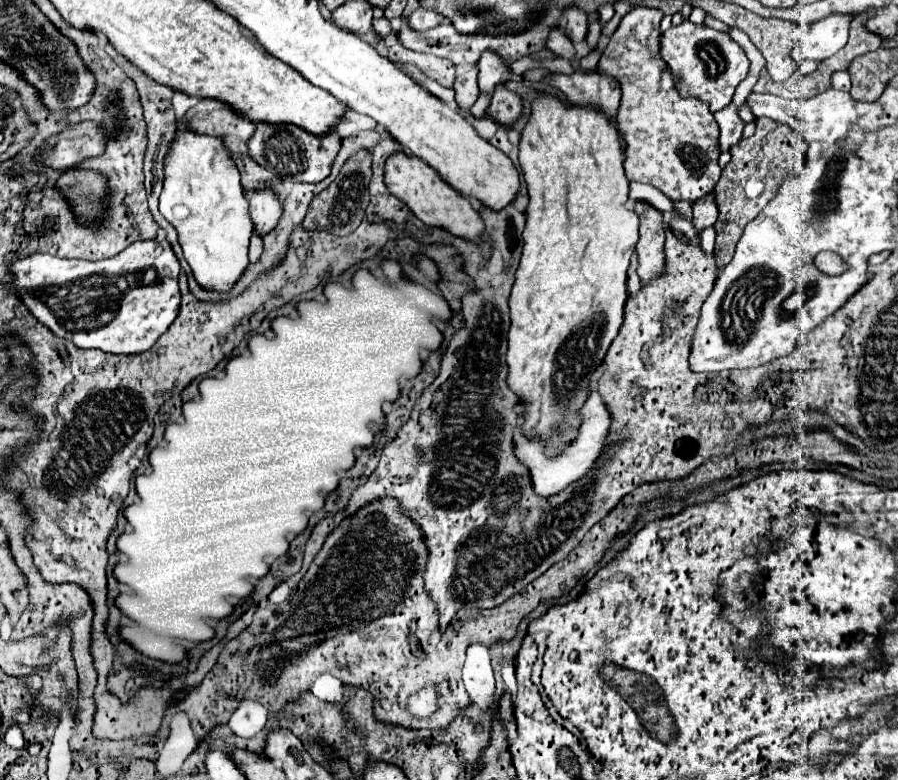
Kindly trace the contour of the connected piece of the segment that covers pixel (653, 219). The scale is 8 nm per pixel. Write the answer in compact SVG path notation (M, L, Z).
M637 201L635 213L639 215L639 267L637 275L641 277L641 285L647 285L651 279L659 277L665 271L665 231L663 231L663 215L647 203Z

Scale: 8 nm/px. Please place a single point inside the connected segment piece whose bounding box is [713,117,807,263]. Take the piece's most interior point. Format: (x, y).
(773, 153)

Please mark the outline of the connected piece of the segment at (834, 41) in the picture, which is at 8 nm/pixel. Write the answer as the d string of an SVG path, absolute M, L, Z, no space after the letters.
M827 17L825 21L813 23L797 47L791 51L795 63L803 61L825 61L835 55L849 37L849 17Z

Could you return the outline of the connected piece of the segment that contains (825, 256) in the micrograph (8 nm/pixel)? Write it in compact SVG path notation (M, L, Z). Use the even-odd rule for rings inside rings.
M821 251L815 257L815 267L825 275L841 275L847 271L847 265L841 261L841 257L837 253L829 253L829 251Z

